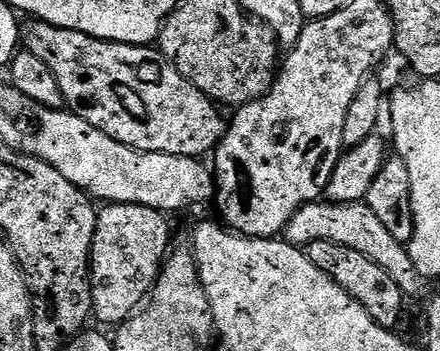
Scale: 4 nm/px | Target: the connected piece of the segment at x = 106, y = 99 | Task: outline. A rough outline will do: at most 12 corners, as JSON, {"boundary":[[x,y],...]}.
{"boundary":[[31,18],[69,110],[137,151],[206,157],[227,120],[153,46]]}

